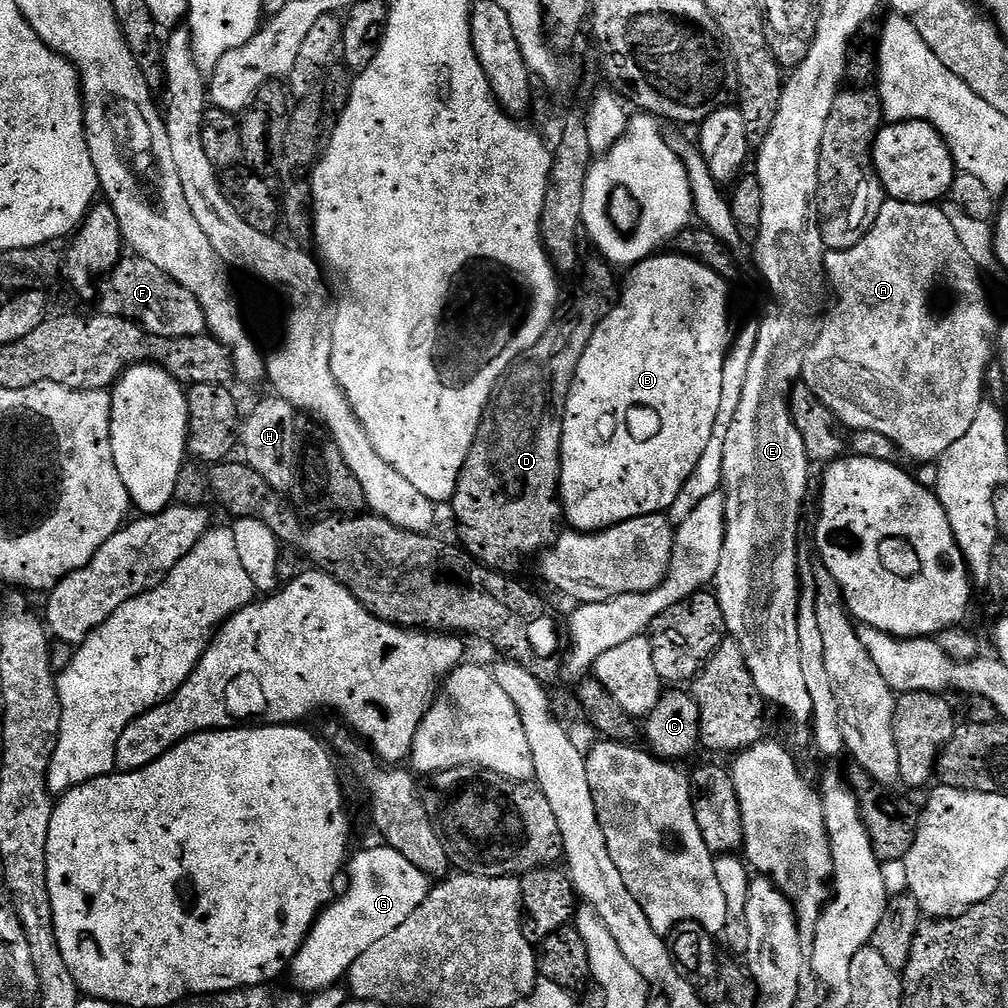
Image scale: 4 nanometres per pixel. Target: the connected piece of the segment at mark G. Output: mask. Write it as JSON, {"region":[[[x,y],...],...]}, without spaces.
{"region":[[[379,847],[368,848],[351,857],[346,876],[352,881],[344,896],[337,895],[317,916],[312,929],[304,937],[303,946],[290,962],[293,989],[315,994],[339,985],[347,977],[350,966],[354,966],[374,942],[382,942],[386,934],[396,930],[428,897],[430,877],[418,870],[414,862],[402,858],[398,850]]]}

